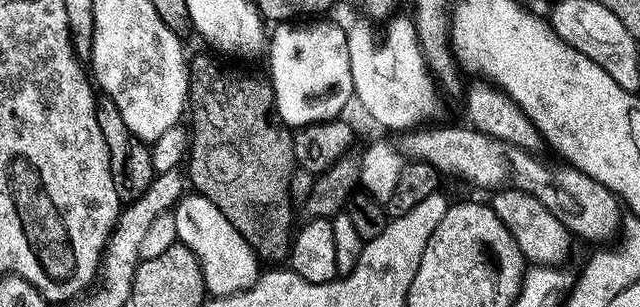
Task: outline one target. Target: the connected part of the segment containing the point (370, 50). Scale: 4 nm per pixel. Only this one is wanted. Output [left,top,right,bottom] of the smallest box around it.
[345,18,442,133]

